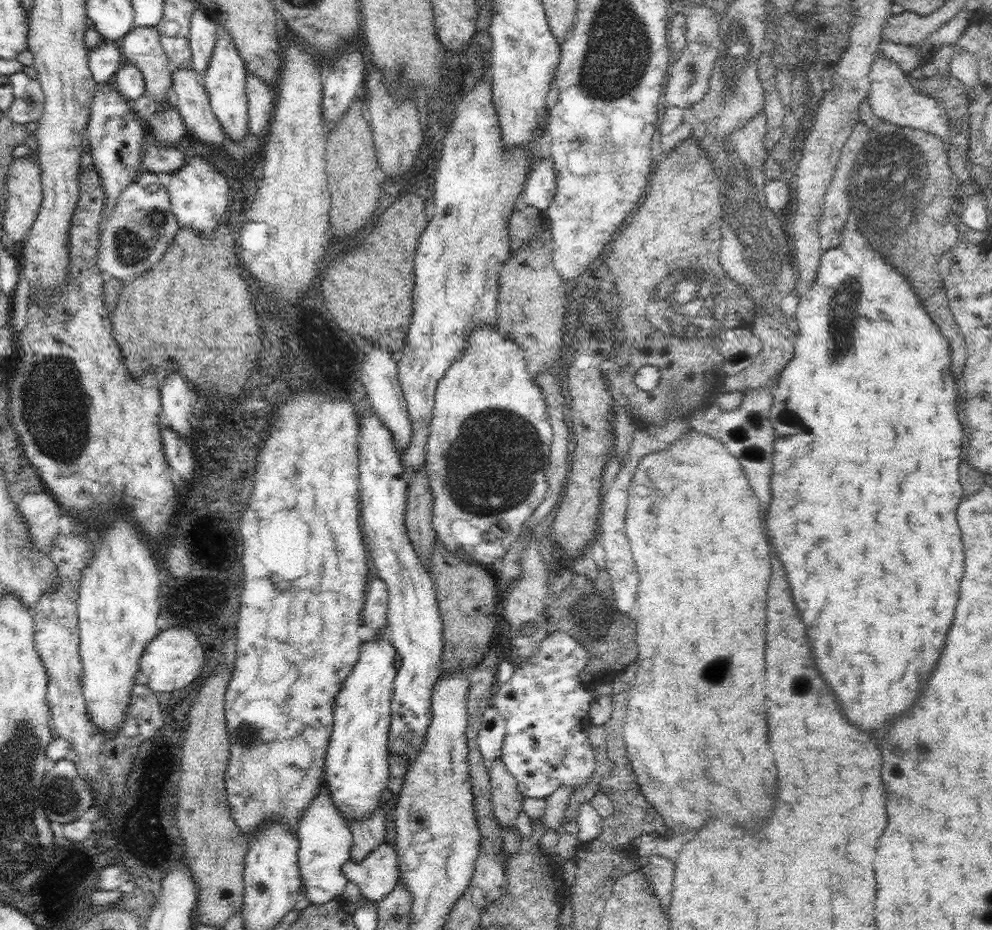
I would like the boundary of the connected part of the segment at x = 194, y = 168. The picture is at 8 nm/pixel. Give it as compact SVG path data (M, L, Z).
M194 156L186 165L172 171L172 179L167 191L171 210L176 216L179 225L192 227L202 237L210 237L216 225L222 224L227 219L226 207L229 204L228 190L230 186L224 177L212 163L202 156Z

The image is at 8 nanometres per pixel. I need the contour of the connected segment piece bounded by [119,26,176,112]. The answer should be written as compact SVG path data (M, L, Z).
M133 26L121 38L119 45L123 60L135 64L142 72L145 83L145 94L149 94L153 100L157 101L158 108L156 112L159 112L161 108L165 108L165 104L174 106L176 97L172 93L171 88L174 65L170 64L168 55L166 55L162 48L157 26Z

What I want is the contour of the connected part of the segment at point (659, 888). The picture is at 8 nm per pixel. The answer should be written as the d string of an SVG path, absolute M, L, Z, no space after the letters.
M652 855L646 861L646 873L656 897L662 903L662 909L668 914L670 894L672 894L672 878L674 878L674 864L660 855Z

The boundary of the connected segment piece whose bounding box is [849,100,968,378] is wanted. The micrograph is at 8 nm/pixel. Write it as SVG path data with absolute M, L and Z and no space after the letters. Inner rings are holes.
M866 100L860 104L859 120L872 127L872 130L867 146L863 147L855 163L854 178L849 186L850 211L852 209L856 212L858 229L868 237L870 244L888 260L892 260L898 271L906 275L906 279L912 283L914 291L920 297L920 303L948 339L952 351L951 368L954 378L959 374L962 376L968 356L966 341L949 309L943 278L939 272L941 256L944 251L958 246L959 237L959 232L954 232L949 227L948 220L950 204L957 193L947 148L938 146L940 142L936 142L936 138L928 140L928 136L922 138L924 142L916 142L911 127L892 128L873 114ZM896 206L900 206L900 210L896 210ZM898 212L900 222L896 220ZM890 228L894 230L894 234L892 238L886 238Z

